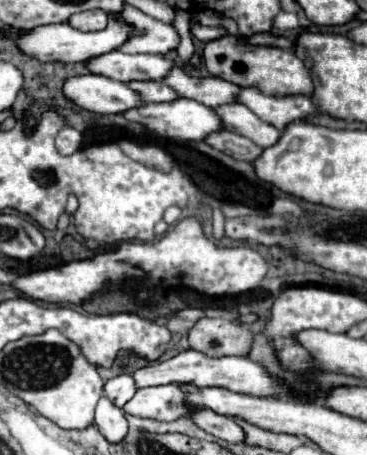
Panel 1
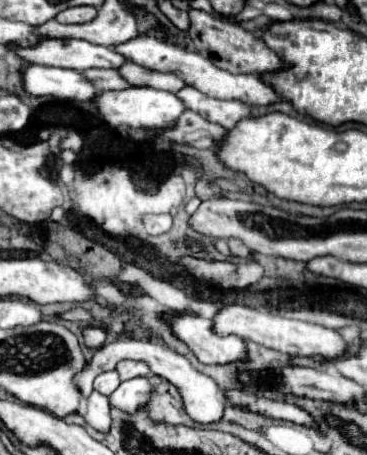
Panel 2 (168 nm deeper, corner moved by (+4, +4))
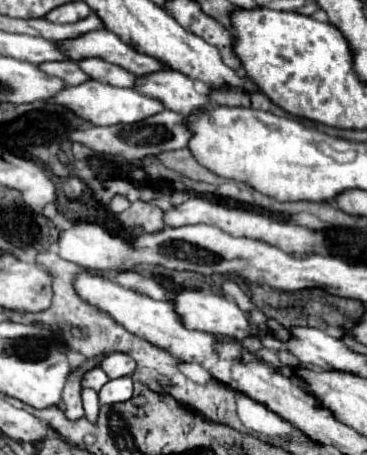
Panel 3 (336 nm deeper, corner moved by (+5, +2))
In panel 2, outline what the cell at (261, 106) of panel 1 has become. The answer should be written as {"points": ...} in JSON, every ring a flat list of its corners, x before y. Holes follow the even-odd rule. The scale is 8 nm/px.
{"points":[[139,36,139,40,131,40,131,44,119,44,119,48,115,48,117,52,123,52,123,56,127,56,127,60,143,64,145,68,155,68,157,72,171,72,175,76,179,76,181,80,187,80,189,86,201,90,203,94,211,96,211,98,221,98,221,100,243,100,249,106,269,106,269,104,277,104,283,102,281,94,275,92,275,88,271,84,267,84,263,78,255,76,255,74,231,74,227,70,215,68,207,58,199,56,197,52,191,52,187,48,181,48,177,44,169,44,151,36]]}

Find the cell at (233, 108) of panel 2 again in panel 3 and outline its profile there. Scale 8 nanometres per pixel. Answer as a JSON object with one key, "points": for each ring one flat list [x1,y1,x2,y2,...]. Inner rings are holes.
{"points":[[158,70,154,74,138,76,134,90,160,100,166,110,174,110,182,116,188,116,196,108,212,106,208,96,196,90,194,80,176,70]]}

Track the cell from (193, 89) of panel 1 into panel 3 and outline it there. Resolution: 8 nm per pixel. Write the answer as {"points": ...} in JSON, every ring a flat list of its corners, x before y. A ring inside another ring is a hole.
{"points":[[86,58,86,60,80,60,78,66,94,80,100,80,100,82,106,82,106,84,112,84,112,86,134,86,134,80,138,78,136,74,130,74,128,70,116,66,116,64,110,64,106,60,100,60,100,58]]}

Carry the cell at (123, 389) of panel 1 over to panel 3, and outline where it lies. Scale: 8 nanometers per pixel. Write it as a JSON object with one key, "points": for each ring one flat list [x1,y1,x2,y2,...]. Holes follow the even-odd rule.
{"points":[[96,366,96,368,92,368,92,370,88,370,88,372,84,372,82,374,82,386,84,388,92,388,92,390,100,390,106,382,108,382,108,376]]}

